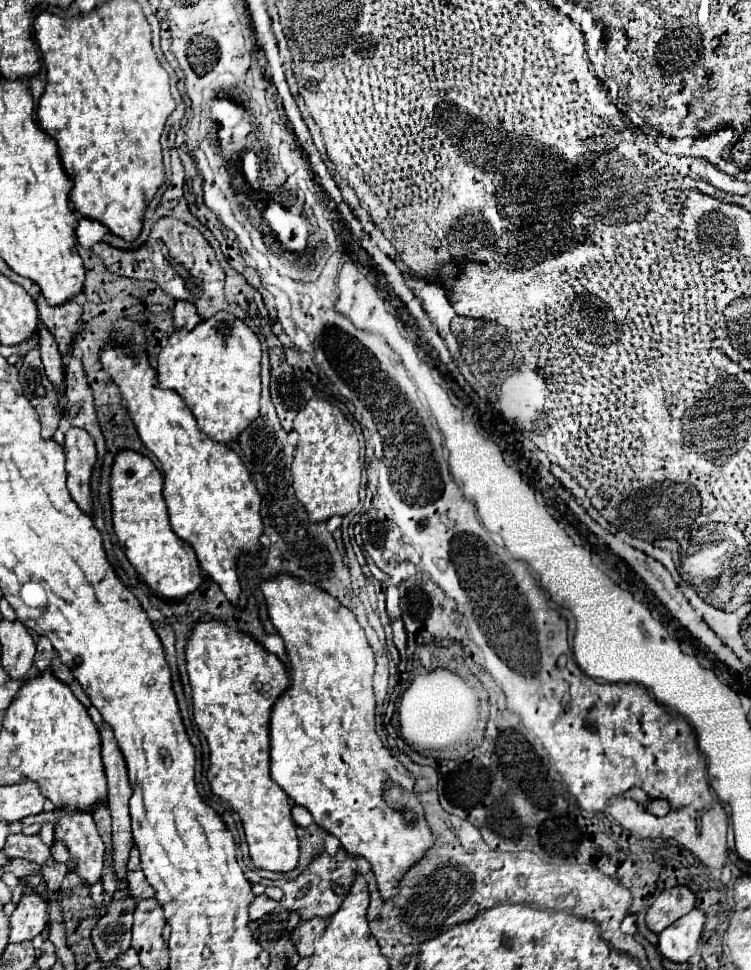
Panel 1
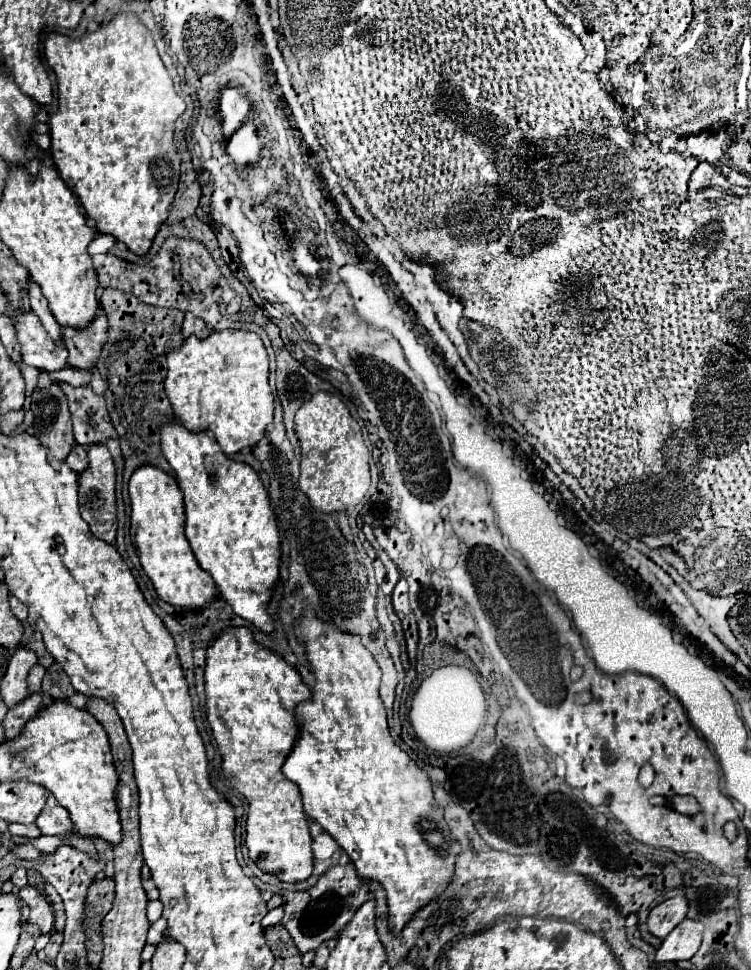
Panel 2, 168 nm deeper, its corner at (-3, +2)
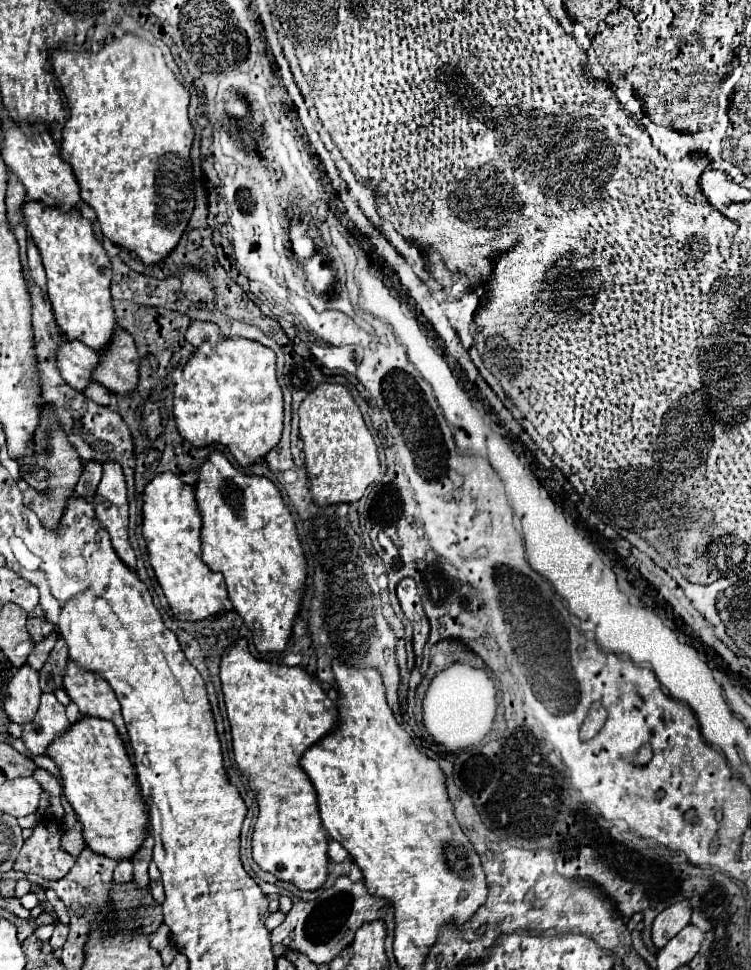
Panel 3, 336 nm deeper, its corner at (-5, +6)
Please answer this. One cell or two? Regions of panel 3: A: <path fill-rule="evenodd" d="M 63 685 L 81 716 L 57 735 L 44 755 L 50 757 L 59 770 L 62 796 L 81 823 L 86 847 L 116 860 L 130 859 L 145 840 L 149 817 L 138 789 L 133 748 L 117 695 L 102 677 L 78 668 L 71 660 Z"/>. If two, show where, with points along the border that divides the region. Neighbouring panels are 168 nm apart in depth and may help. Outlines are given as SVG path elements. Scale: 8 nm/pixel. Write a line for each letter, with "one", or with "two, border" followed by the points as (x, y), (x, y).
A: two, border (81, 715), (86, 713), (111, 722), (132, 764)

